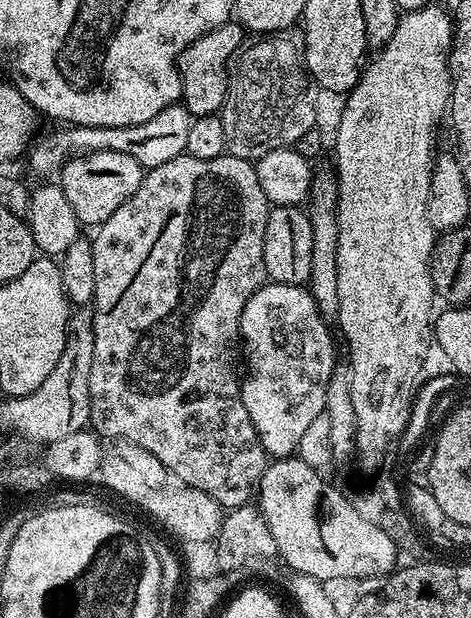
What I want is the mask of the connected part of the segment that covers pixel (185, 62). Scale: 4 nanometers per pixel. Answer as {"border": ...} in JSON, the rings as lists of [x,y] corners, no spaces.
{"border":[[[230,20],[219,24],[219,28],[211,28],[211,32],[199,36],[199,40],[192,42],[181,53],[178,59],[178,70],[181,73],[181,97],[184,106],[194,118],[218,113],[224,106],[229,87],[229,62],[246,37],[245,27],[236,20]]]}

